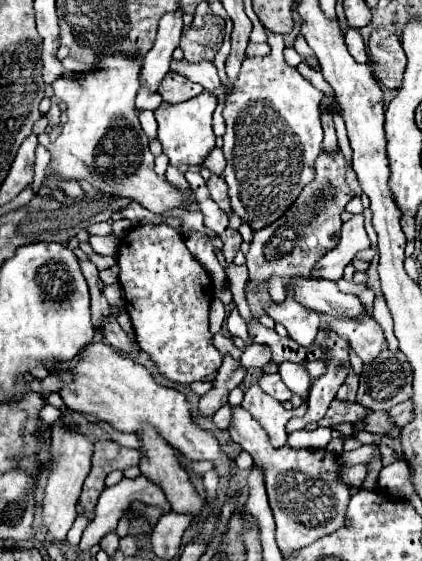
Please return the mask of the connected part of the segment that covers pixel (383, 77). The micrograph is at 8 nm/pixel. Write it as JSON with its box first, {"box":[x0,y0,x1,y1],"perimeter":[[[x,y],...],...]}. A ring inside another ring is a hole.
{"box":[369,27,405,89],"perimeter":[[[377,27],[371,33],[369,51],[375,77],[387,89],[399,89],[405,71],[405,51],[401,49],[399,37],[383,27]]]}

